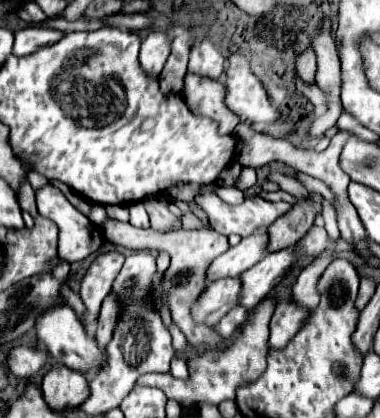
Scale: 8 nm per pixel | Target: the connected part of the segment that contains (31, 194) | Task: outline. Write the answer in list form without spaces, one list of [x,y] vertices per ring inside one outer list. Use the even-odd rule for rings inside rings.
[[[25,180],[19,192],[19,204],[25,212],[29,212],[33,218],[37,216],[37,208],[35,208],[35,190],[31,188],[31,184]]]

